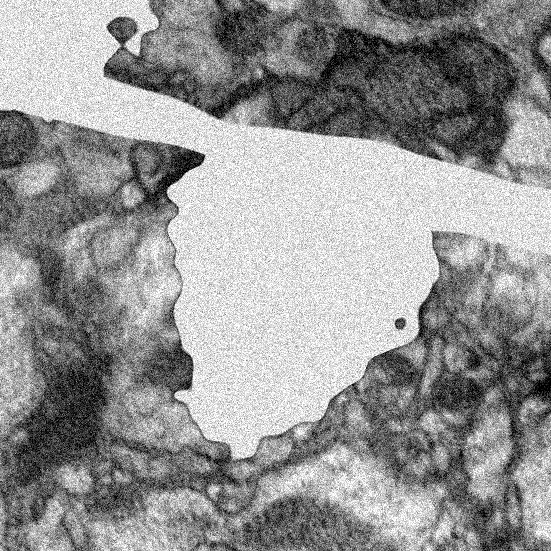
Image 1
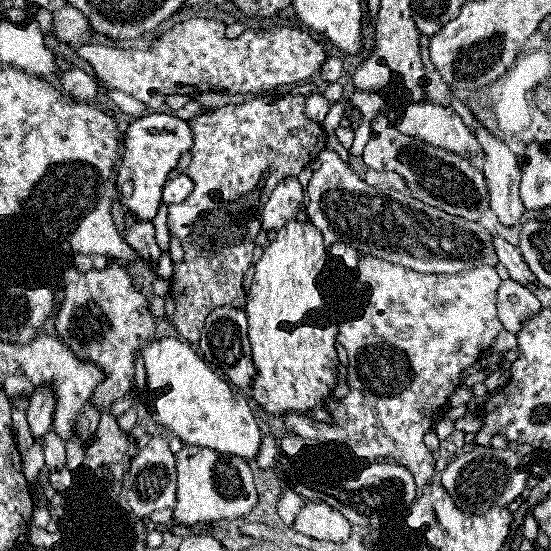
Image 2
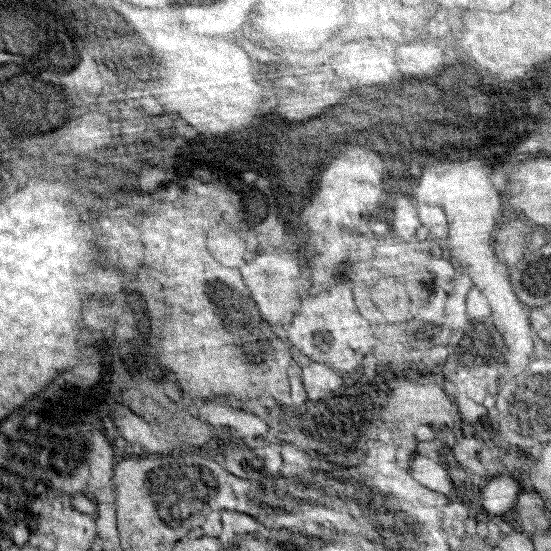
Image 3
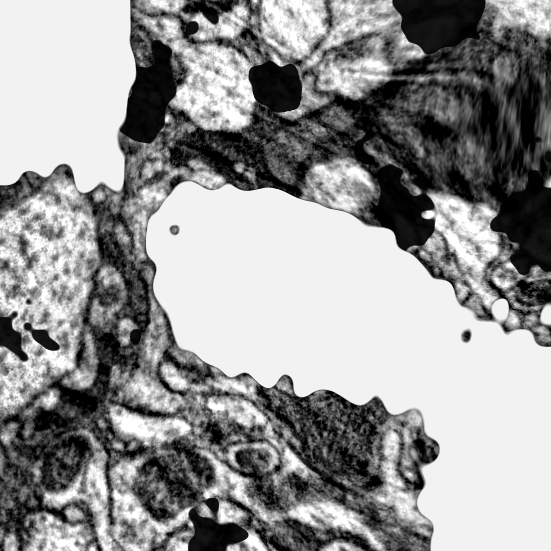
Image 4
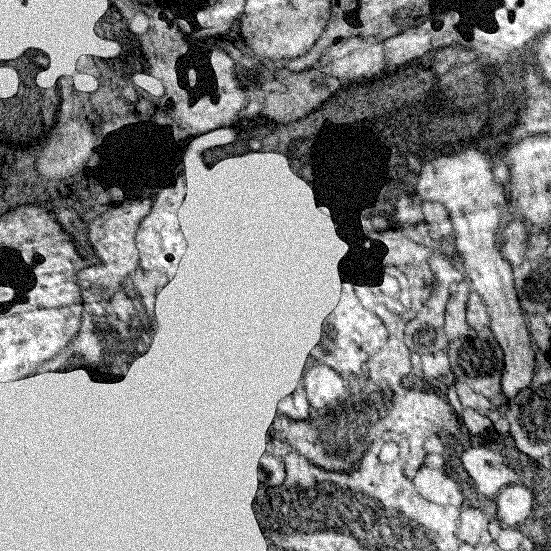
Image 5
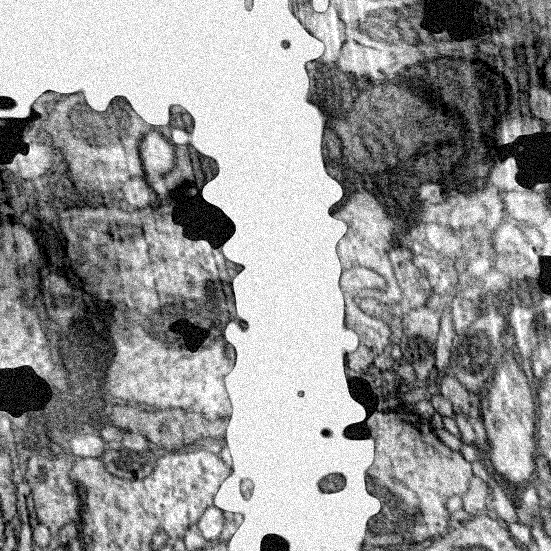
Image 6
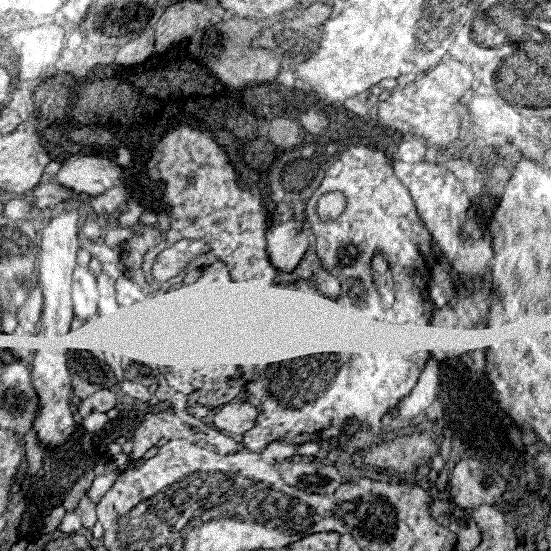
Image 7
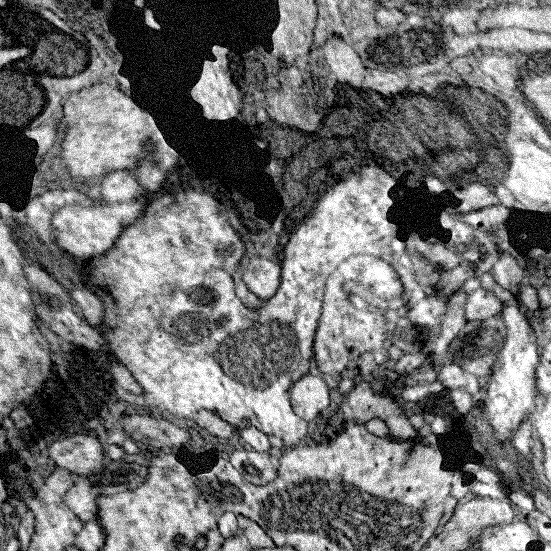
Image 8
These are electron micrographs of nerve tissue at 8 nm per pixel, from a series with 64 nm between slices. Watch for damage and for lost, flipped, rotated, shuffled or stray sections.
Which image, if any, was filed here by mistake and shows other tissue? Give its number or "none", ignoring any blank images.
2

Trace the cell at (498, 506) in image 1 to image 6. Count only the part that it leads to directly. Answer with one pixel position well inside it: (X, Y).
(528, 513)

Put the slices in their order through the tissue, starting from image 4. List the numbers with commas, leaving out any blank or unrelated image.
4, 3, 5, 7, 8, 1, 6

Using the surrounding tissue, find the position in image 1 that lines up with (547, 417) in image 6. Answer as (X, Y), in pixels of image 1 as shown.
(526, 452)

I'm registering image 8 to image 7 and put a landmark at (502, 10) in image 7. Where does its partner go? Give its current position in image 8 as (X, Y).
(59, 40)

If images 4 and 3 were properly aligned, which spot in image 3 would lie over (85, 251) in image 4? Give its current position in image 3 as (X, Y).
(80, 251)

